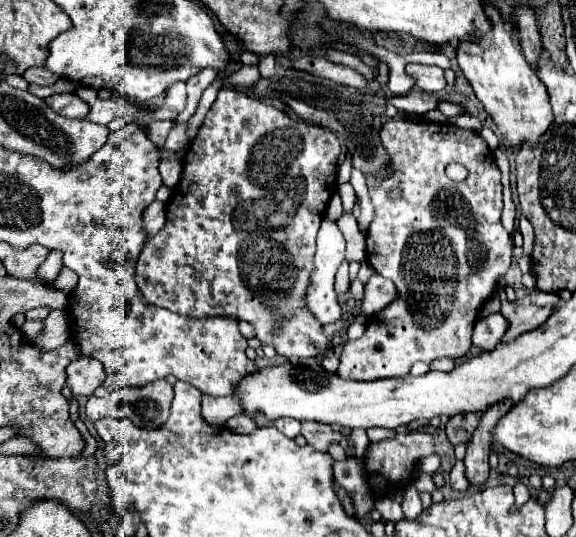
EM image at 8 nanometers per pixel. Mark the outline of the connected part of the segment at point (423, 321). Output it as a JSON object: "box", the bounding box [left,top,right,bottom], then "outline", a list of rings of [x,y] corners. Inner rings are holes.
{"box":[338,118,512,380],"outline":[[[390,118],[384,126],[382,126],[382,132],[380,132],[380,140],[382,140],[382,146],[386,148],[388,156],[390,156],[390,170],[386,176],[380,176],[378,172],[370,172],[366,174],[366,184],[368,184],[368,190],[370,190],[370,198],[372,198],[372,204],[374,204],[374,220],[366,232],[366,258],[370,262],[370,266],[384,278],[390,278],[398,290],[396,298],[386,306],[382,308],[378,314],[374,314],[370,320],[368,320],[368,326],[366,326],[366,332],[358,338],[358,340],[348,340],[344,344],[344,350],[342,350],[342,356],[340,356],[340,366],[338,366],[338,376],[344,378],[344,380],[380,380],[380,378],[394,378],[394,376],[406,376],[412,368],[414,362],[418,360],[424,360],[426,364],[438,360],[438,358],[452,358],[454,362],[460,362],[466,352],[470,350],[470,336],[472,336],[472,328],[474,328],[474,322],[478,320],[478,312],[480,308],[484,306],[484,302],[496,292],[496,284],[498,284],[498,278],[506,274],[506,270],[510,268],[510,262],[512,262],[512,238],[510,234],[504,230],[504,226],[500,224],[500,212],[502,212],[502,174],[500,174],[500,168],[494,160],[494,154],[490,152],[488,144],[482,140],[482,136],[474,130],[464,130],[464,128],[458,128],[458,126],[452,126],[452,124],[432,124],[432,122],[408,122],[408,120],[400,120],[400,118]],[[450,162],[460,162],[464,164],[464,168],[468,170],[468,178],[464,182],[454,182],[446,176],[444,168],[450,164]],[[398,186],[404,196],[402,200],[396,200],[392,202],[388,198],[388,190]],[[452,256],[458,260],[458,264],[450,264]]]}

